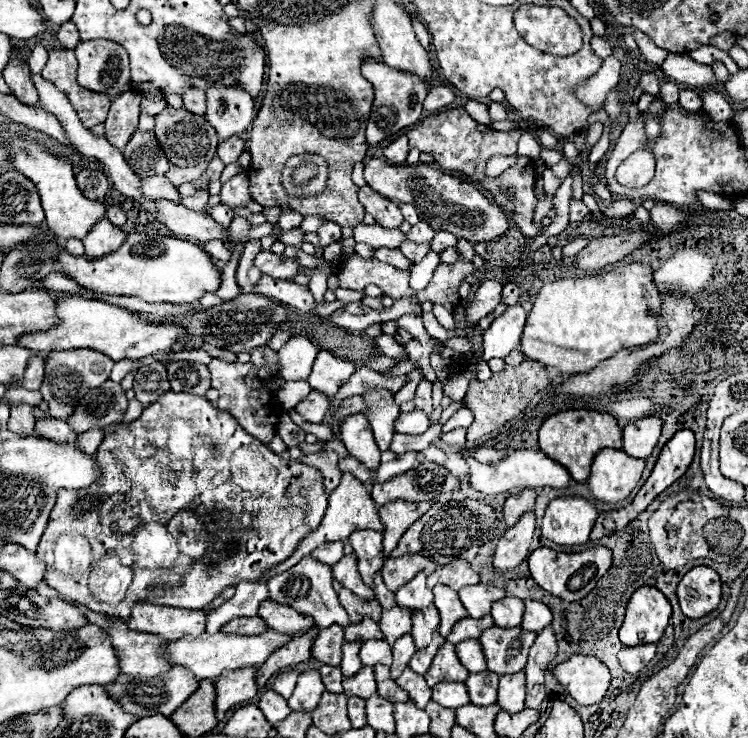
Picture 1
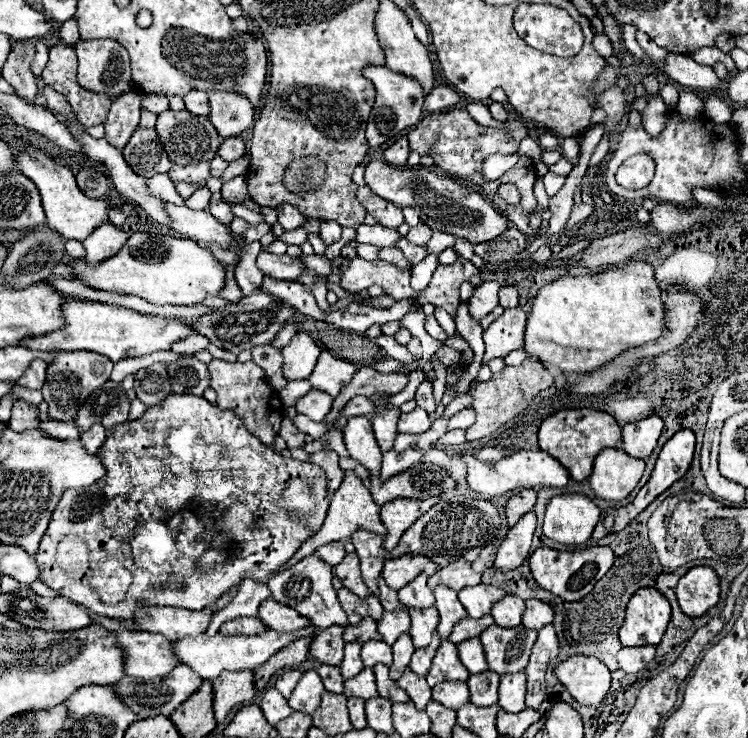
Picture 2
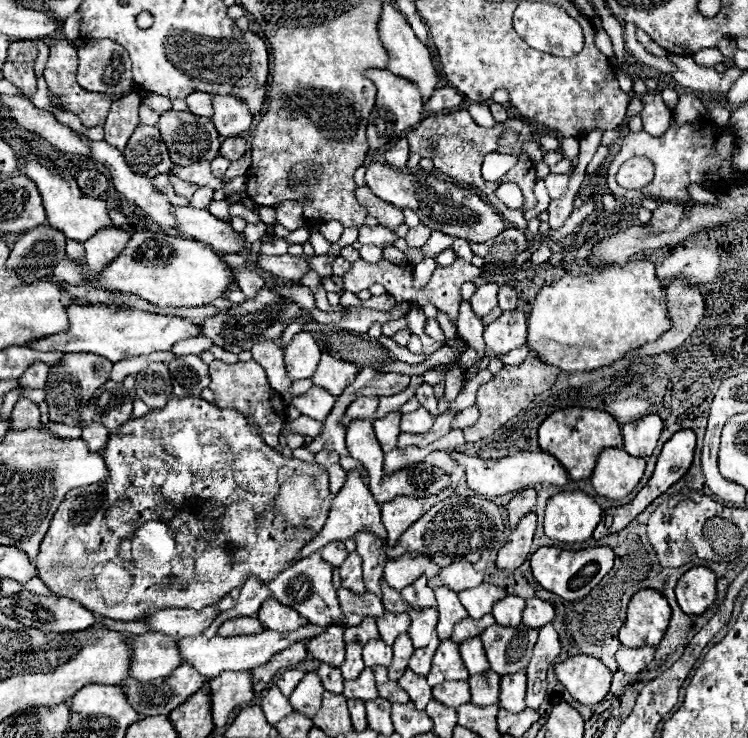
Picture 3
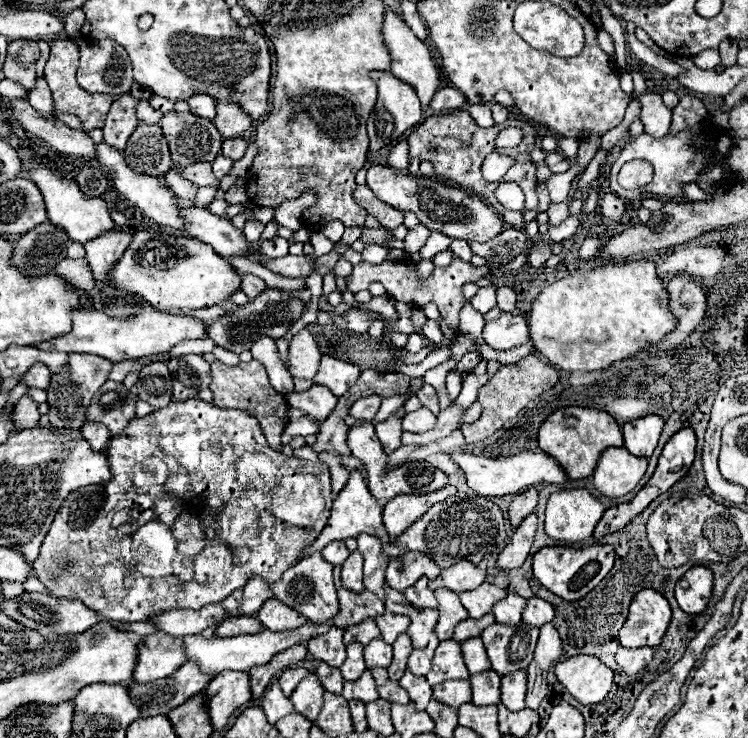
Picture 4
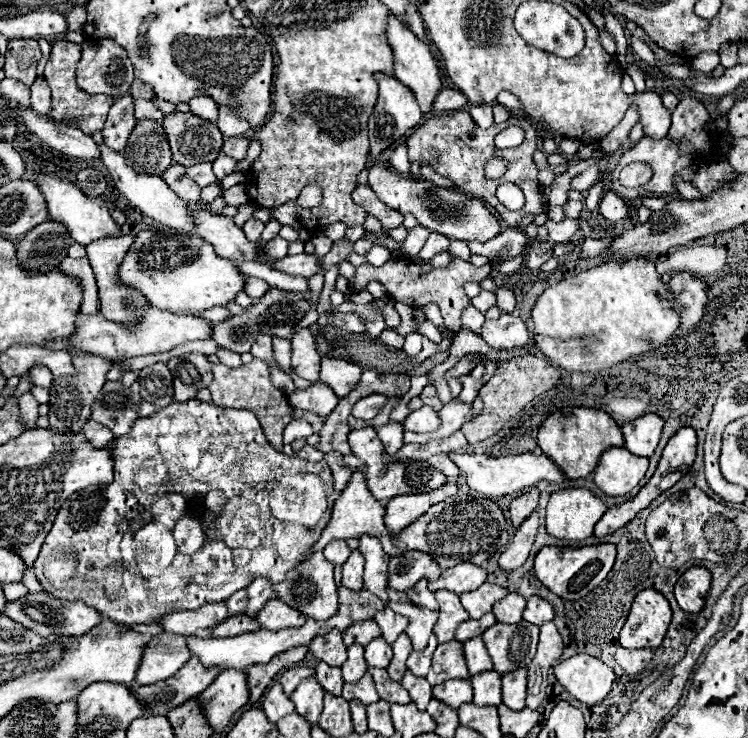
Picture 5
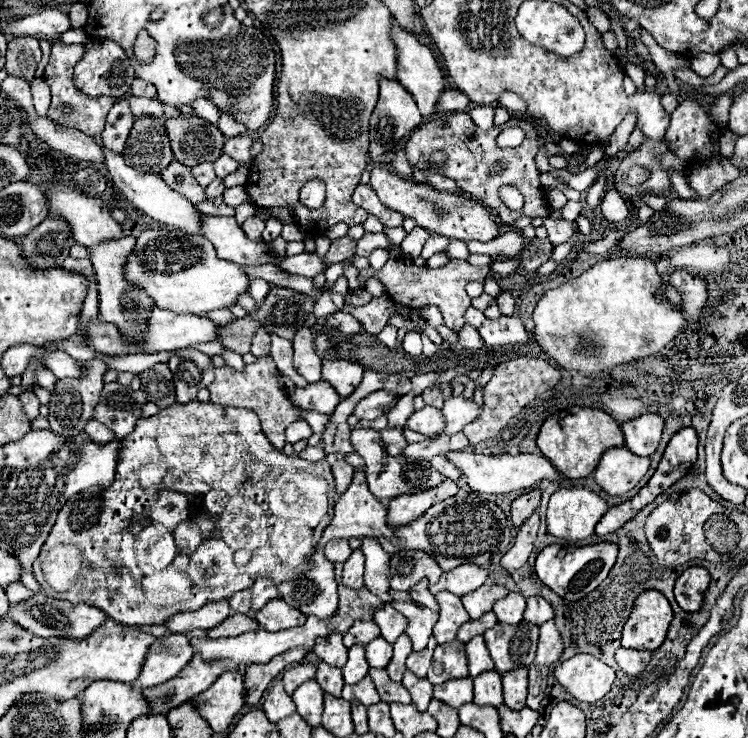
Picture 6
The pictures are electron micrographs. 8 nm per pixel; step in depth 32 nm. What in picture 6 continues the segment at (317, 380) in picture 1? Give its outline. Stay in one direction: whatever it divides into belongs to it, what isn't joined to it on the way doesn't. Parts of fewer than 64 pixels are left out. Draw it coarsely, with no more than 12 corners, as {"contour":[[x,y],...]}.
{"contour":[[324,360],[322,380],[340,398],[362,382],[364,366],[348,360]]}

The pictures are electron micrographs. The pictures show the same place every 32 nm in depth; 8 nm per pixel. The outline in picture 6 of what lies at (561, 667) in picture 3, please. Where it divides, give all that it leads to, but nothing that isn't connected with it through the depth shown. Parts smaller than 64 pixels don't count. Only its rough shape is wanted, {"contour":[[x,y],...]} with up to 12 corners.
{"contour":[[576,654],[554,670],[578,700],[594,704],[610,692],[614,668]]}

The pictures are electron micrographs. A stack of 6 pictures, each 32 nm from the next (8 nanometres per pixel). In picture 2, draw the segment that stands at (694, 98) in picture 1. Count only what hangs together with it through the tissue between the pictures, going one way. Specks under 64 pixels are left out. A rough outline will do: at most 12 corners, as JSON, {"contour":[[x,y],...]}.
{"contour":[[682,92],[676,112],[682,120],[704,114],[704,102],[694,92]]}

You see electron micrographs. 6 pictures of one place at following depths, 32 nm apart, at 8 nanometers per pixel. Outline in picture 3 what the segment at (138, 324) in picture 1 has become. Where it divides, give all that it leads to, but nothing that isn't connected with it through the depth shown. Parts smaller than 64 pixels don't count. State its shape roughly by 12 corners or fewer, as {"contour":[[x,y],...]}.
{"contour":[[72,304],[70,330],[30,342],[120,362],[202,336],[198,322]]}

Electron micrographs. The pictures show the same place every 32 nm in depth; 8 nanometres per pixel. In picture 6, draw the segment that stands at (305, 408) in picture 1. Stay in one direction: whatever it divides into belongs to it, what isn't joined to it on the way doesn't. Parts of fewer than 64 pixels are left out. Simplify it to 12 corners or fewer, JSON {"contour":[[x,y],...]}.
{"contour":[[324,380],[296,388],[290,398],[302,410],[328,414],[340,402]]}

